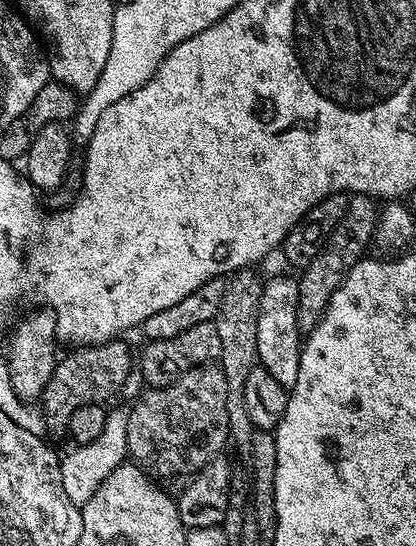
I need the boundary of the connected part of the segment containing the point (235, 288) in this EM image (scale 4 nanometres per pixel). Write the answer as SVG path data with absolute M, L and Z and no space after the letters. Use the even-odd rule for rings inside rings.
M252 268L235 271L226 281L226 292L222 296L222 304L215 316L215 324L218 328L218 340L222 344L222 352L218 359L220 370L226 376L226 416L228 417L228 437L231 445L236 445L240 456L246 456L250 452L250 440L254 438L256 427L252 425L250 416L246 416L246 400L242 400L242 388L246 388L246 376L258 364L256 353L258 352L258 304L262 300L264 282L256 275Z

